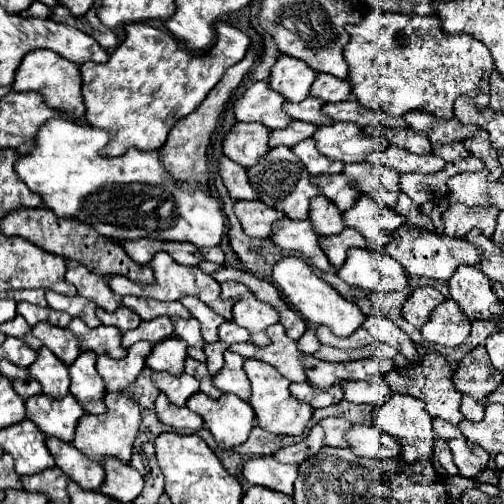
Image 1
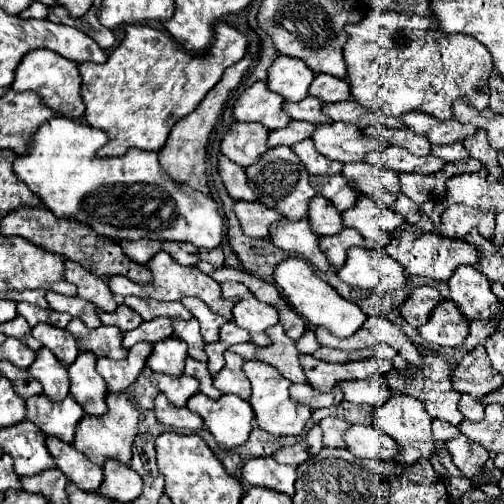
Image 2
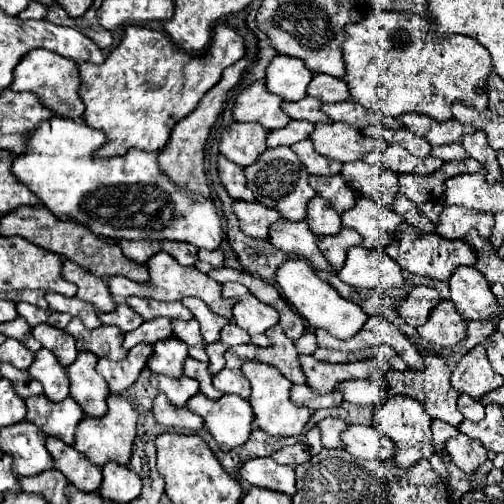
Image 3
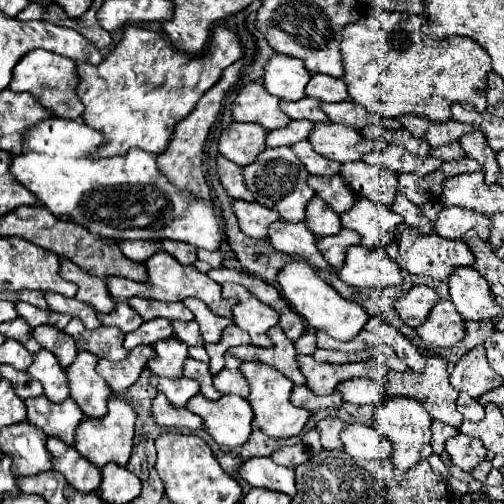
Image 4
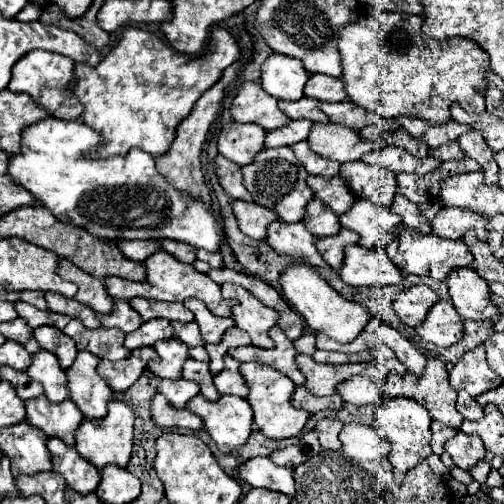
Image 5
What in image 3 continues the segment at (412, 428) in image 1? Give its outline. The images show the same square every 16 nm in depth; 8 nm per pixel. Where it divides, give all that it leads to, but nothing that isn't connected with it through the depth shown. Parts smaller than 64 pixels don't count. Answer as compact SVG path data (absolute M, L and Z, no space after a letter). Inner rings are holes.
M392 396L384 404L380 404L376 412L373 412L372 426L394 442L396 452L392 456L392 462L402 472L418 464L422 458L430 458L434 454L432 440L430 440L432 438L430 424L432 424L432 418L424 410L424 406L418 400L412 400L408 396Z

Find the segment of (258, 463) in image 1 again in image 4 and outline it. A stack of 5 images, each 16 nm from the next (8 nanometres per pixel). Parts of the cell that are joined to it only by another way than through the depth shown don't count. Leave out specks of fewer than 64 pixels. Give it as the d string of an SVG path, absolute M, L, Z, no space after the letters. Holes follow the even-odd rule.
M252 458L240 466L240 478L254 488L266 488L288 496L296 494L294 468L278 466L270 458Z

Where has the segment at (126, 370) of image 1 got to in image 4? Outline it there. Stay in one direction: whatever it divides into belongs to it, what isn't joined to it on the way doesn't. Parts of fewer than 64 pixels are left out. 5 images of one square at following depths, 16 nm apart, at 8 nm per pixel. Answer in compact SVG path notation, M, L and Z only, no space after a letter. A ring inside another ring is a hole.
M140 346L140 348L134 348L128 354L128 358L120 360L120 362L100 360L96 370L108 382L108 386L112 388L114 394L122 394L126 388L130 388L138 380L138 376L146 368L148 360L152 360L154 356L156 354L154 354L152 346Z

